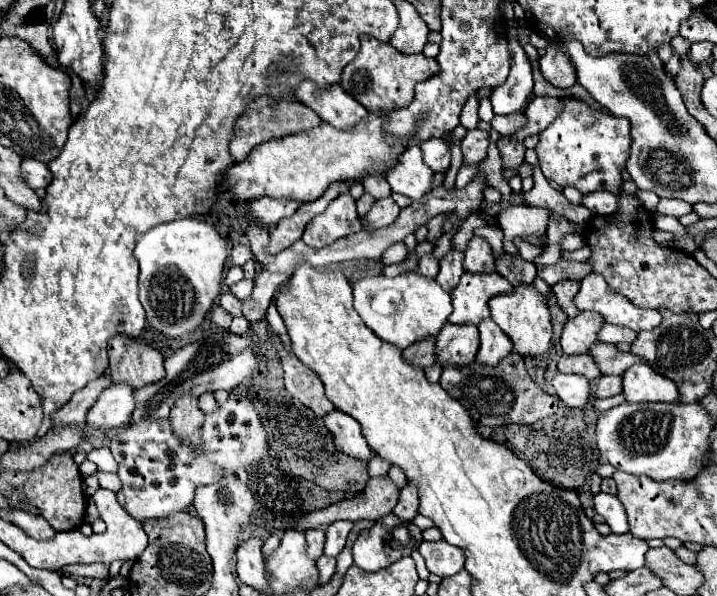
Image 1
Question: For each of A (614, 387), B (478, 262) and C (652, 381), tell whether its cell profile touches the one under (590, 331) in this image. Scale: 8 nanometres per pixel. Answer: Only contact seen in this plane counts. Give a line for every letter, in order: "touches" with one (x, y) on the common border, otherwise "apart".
A: apart
B: apart
C: apart

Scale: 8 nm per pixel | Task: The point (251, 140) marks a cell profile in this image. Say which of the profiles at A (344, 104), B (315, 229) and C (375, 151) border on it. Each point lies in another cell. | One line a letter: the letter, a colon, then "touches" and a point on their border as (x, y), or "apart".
A: touches (312, 109)
B: apart
C: touches (277, 138)

